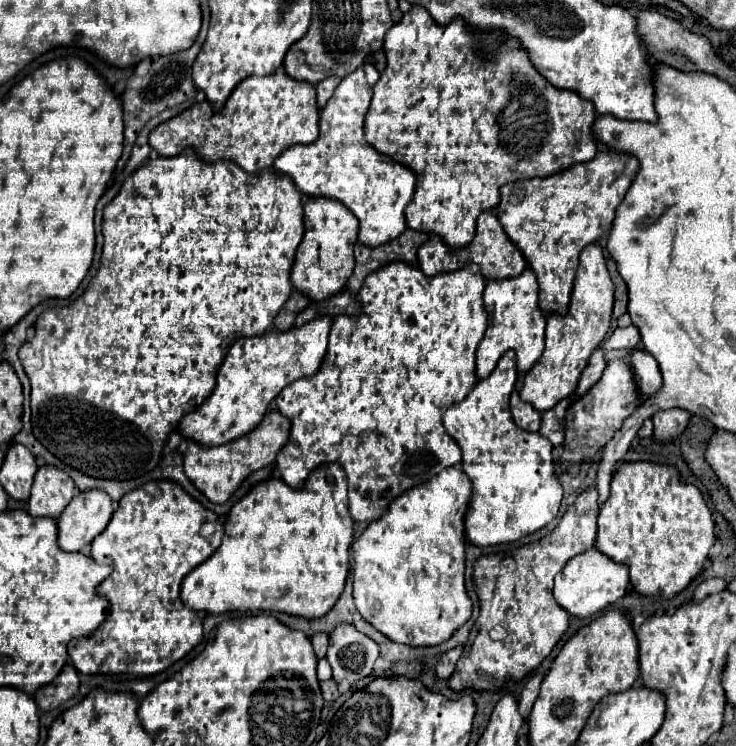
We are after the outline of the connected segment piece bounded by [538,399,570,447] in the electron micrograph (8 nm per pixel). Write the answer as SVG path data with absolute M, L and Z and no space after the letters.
M562 399L560 403L556 403L556 407L548 409L542 413L542 425L540 425L540 435L546 437L554 447L562 445L564 441L564 413L566 413L566 407L570 405L568 399Z

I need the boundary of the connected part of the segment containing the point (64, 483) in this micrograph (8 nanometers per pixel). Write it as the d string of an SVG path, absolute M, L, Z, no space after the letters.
M44 465L36 471L32 495L28 499L28 513L32 517L58 519L76 493L78 489L66 471Z

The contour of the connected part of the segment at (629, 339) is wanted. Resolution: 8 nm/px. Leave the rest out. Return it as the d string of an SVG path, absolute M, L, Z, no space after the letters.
M630 325L630 327L618 327L610 339L604 343L604 349L632 349L640 343L640 331Z

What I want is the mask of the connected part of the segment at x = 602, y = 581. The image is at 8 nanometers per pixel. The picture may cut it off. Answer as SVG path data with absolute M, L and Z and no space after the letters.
M594 547L578 553L576 557L572 557L564 569L556 575L554 581L554 597L556 601L562 603L562 607L576 617L592 617L598 611L602 611L604 607L616 603L628 589L630 585L630 575L628 575L628 567L624 567L622 563L614 563L612 559L608 559L604 553L596 551Z

